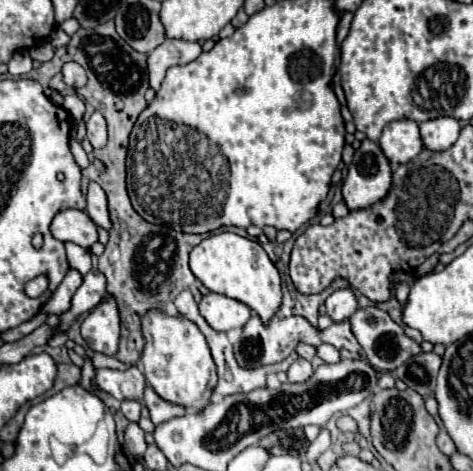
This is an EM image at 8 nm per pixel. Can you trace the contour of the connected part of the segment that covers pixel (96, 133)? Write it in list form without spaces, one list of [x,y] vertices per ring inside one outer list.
[[[94,112],[86,122],[86,137],[94,148],[102,148],[106,144],[106,120],[100,112]]]

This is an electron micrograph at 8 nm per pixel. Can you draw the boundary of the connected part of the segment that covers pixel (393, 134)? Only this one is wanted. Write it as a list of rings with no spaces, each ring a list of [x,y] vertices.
[[[406,118],[390,122],[382,132],[378,144],[382,146],[392,166],[398,166],[416,158],[424,148],[418,132],[418,122],[410,122]]]

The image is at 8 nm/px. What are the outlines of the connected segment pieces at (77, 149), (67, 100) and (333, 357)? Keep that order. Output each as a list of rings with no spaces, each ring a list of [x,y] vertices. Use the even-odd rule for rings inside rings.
[[[74,134],[70,136],[70,152],[72,152],[72,156],[74,156],[74,160],[76,160],[76,164],[78,164],[80,168],[86,168],[86,166],[88,166],[88,156],[86,156],[84,148],[80,146],[80,142],[76,140]]]
[[[76,94],[64,96],[64,108],[66,108],[76,120],[82,120],[82,114],[84,114],[84,102],[82,102]]]
[[[320,344],[320,346],[316,348],[316,356],[320,356],[320,358],[322,358],[324,362],[328,362],[328,364],[340,360],[340,352],[338,352],[334,346],[330,346],[330,344]]]

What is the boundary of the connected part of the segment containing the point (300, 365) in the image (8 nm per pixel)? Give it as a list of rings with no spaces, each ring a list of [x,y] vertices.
[[[298,358],[290,368],[288,368],[288,382],[306,382],[306,378],[310,378],[310,374],[314,372],[312,364],[304,358]]]

